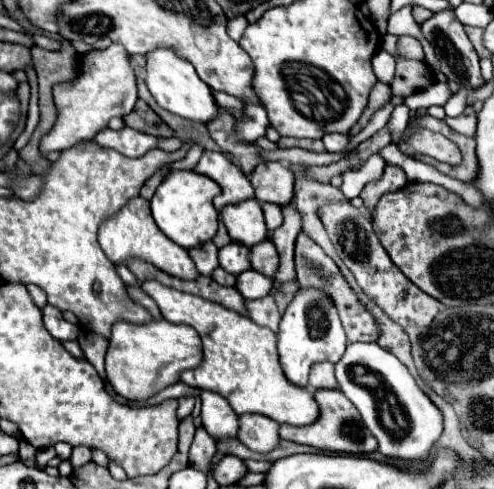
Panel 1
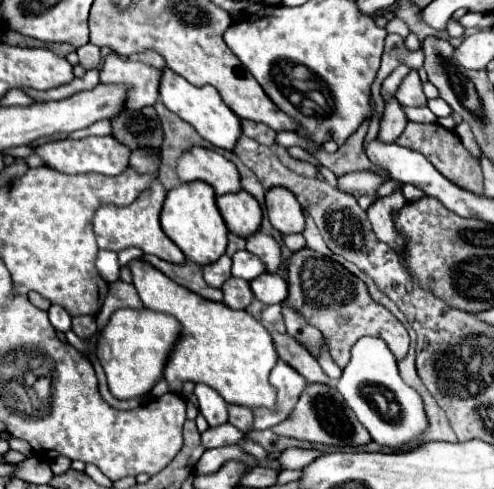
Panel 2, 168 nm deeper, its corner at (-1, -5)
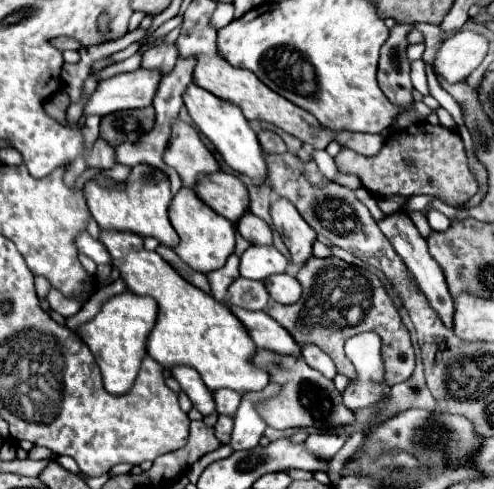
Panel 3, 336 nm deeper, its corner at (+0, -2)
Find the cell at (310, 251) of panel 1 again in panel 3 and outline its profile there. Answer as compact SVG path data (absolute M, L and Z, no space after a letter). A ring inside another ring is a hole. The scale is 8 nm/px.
M337 257L329 259L309 259L305 267L301 267L295 275L299 283L303 285L303 297L295 305L271 305L269 315L281 323L293 339L297 339L297 345L303 347L305 343L317 345L321 351L325 351L333 363L337 365L337 371L345 375L349 381L355 379L355 367L345 357L343 345L345 339L363 333L373 331L383 341L383 363L385 363L385 385L393 387L405 379L411 377L415 369L415 355L409 341L409 331L405 329L399 311L389 297L383 281L371 271L369 281L369 269L361 269L355 265L349 265Z

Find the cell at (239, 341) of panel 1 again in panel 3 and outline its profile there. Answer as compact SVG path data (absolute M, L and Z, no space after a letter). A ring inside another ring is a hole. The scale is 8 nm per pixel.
M101 231L99 241L109 251L111 263L119 269L129 291L137 295L149 295L159 305L155 327L147 337L147 353L157 363L167 369L173 365L189 365L197 369L203 383L211 391L221 387L233 389L237 393L265 389L267 373L249 361L257 347L251 343L247 329L235 315L231 315L227 307L187 283L155 251L147 251L143 247L143 237L133 235L131 231Z

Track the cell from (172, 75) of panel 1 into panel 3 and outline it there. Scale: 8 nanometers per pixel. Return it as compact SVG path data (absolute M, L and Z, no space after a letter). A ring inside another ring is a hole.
M189 85L185 95L183 95L185 107L193 119L193 123L199 127L199 131L213 143L213 147L217 149L217 153L225 159L225 163L241 173L247 175L251 179L253 185L261 187L267 181L267 163L265 163L265 153L259 145L257 133L251 129L251 125L247 123L247 119L243 117L241 109L233 103L223 103L223 99L215 97L213 93L197 87L197 85Z

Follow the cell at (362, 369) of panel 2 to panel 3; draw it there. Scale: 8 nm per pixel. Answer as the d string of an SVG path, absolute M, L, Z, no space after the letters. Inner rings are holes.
M359 333L347 339L345 353L357 369L357 379L347 385L343 403L355 411L361 407L377 407L389 397L383 387L383 359L381 359L381 337L377 333Z

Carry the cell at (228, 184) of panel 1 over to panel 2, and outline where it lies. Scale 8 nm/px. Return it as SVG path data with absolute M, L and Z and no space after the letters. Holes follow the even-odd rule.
M192 148L186 154L182 154L182 158L178 160L178 168L176 170L178 170L178 176L180 176L182 182L192 182L192 180L208 182L216 190L216 196L238 192L242 188L238 168L230 160L226 160L222 154L218 154L214 150L208 150L208 148Z

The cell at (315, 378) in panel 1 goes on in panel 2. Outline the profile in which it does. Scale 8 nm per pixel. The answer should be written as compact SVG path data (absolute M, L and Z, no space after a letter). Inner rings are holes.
M272 334L276 352L280 358L284 358L292 368L296 368L308 382L312 384L330 384L330 378L326 378L326 372L320 368L318 360L302 348L292 336L288 334Z

